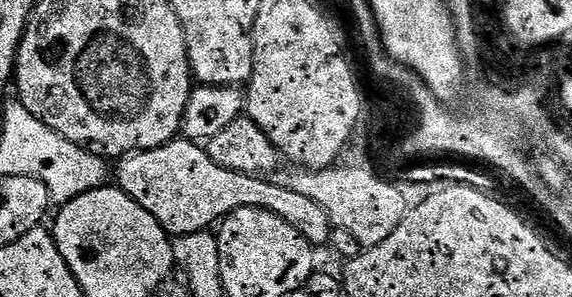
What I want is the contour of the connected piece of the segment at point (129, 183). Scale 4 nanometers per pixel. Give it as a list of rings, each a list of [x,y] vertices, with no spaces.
[[[174,139],[154,149],[132,154],[118,165],[121,166],[117,171],[115,169],[115,179],[117,175],[119,188],[135,199],[135,203],[147,210],[174,238],[184,237],[187,233],[206,232],[228,213],[243,207],[266,209],[279,215],[317,247],[324,246],[334,231],[327,211],[314,199],[279,187],[268,176],[236,173],[227,167],[219,167],[219,163],[211,159],[208,148],[195,141]]]

